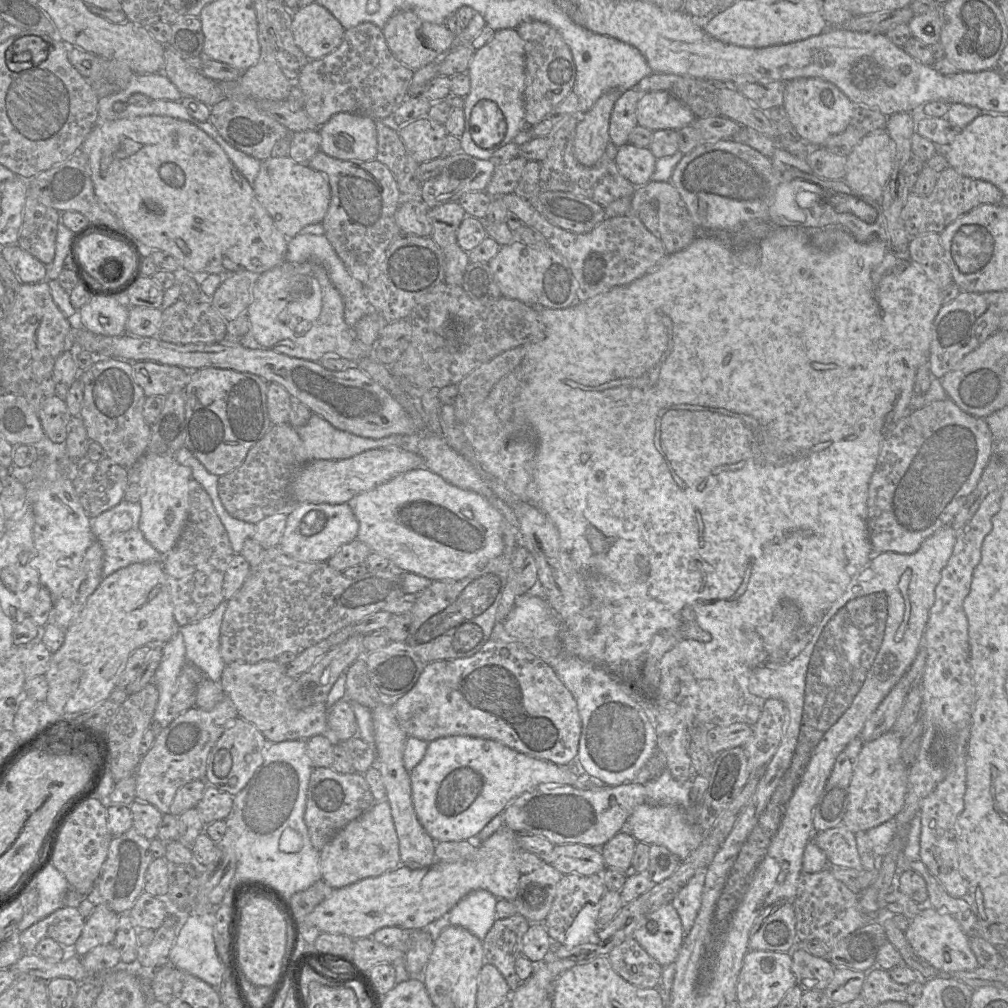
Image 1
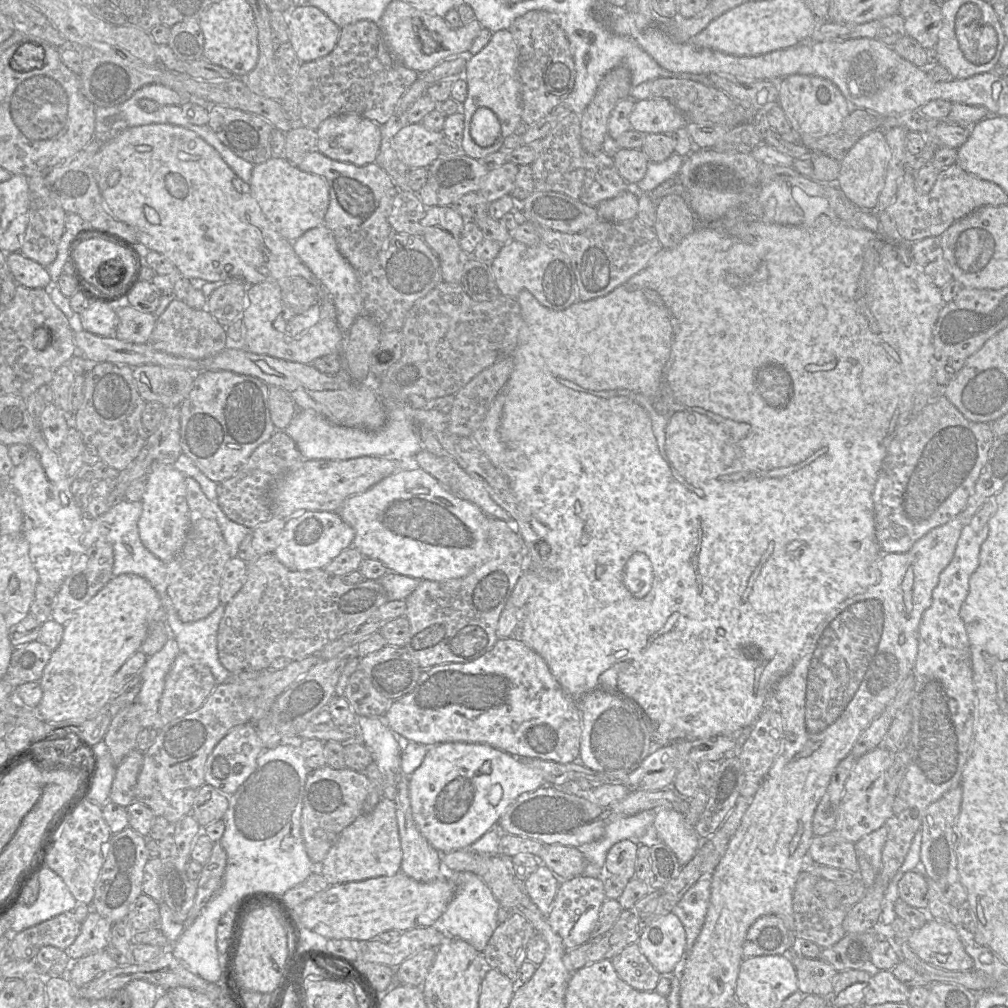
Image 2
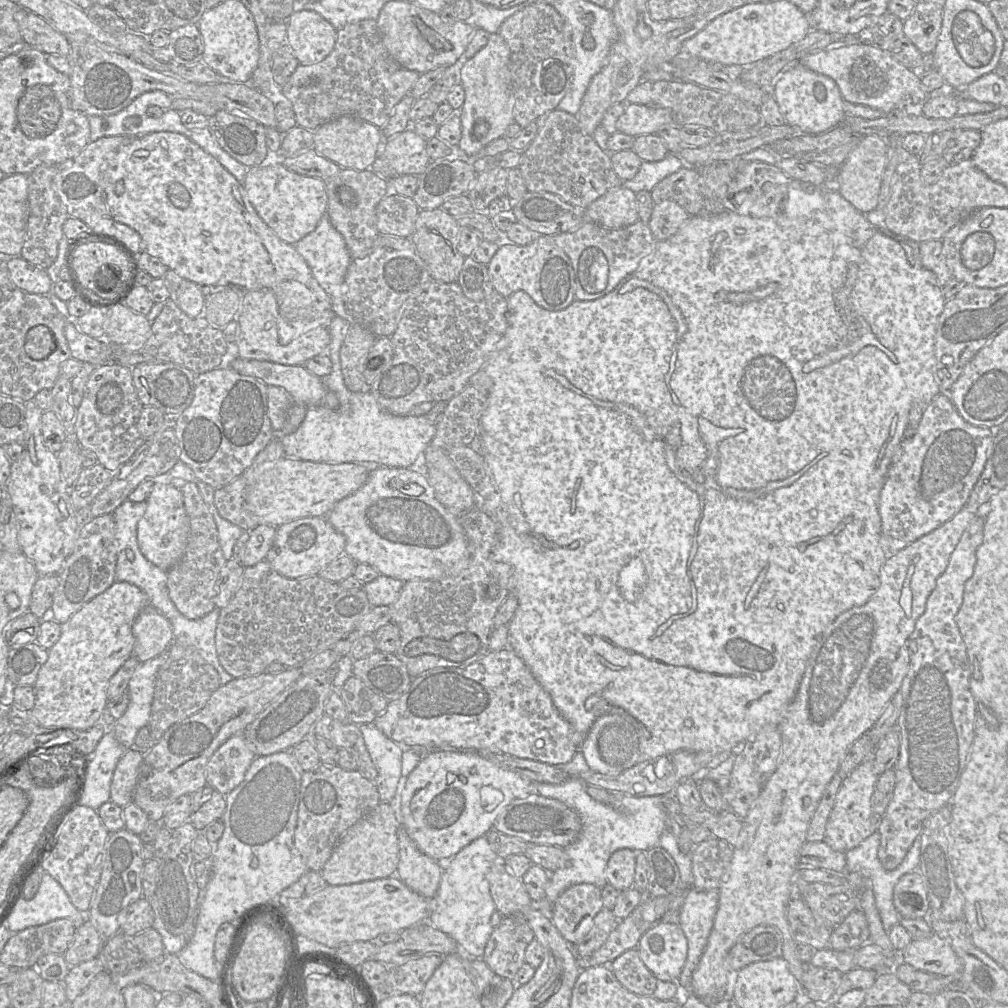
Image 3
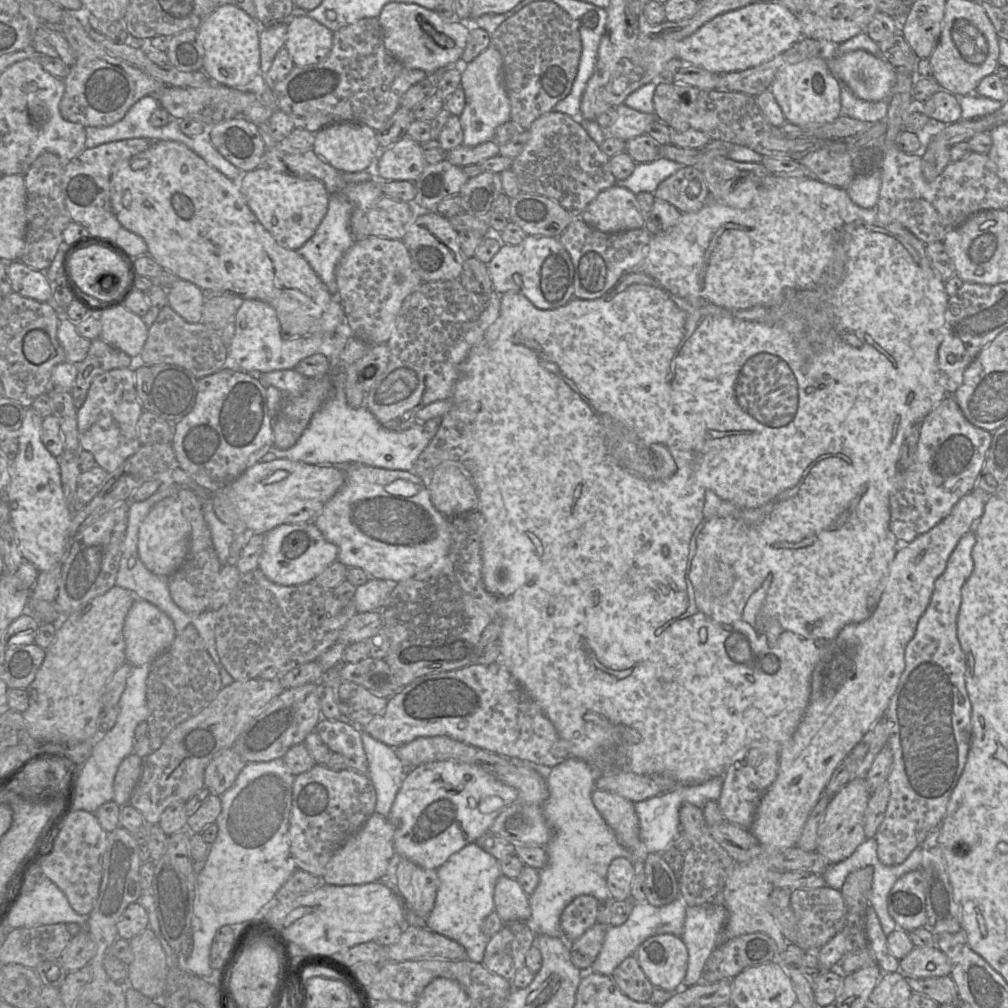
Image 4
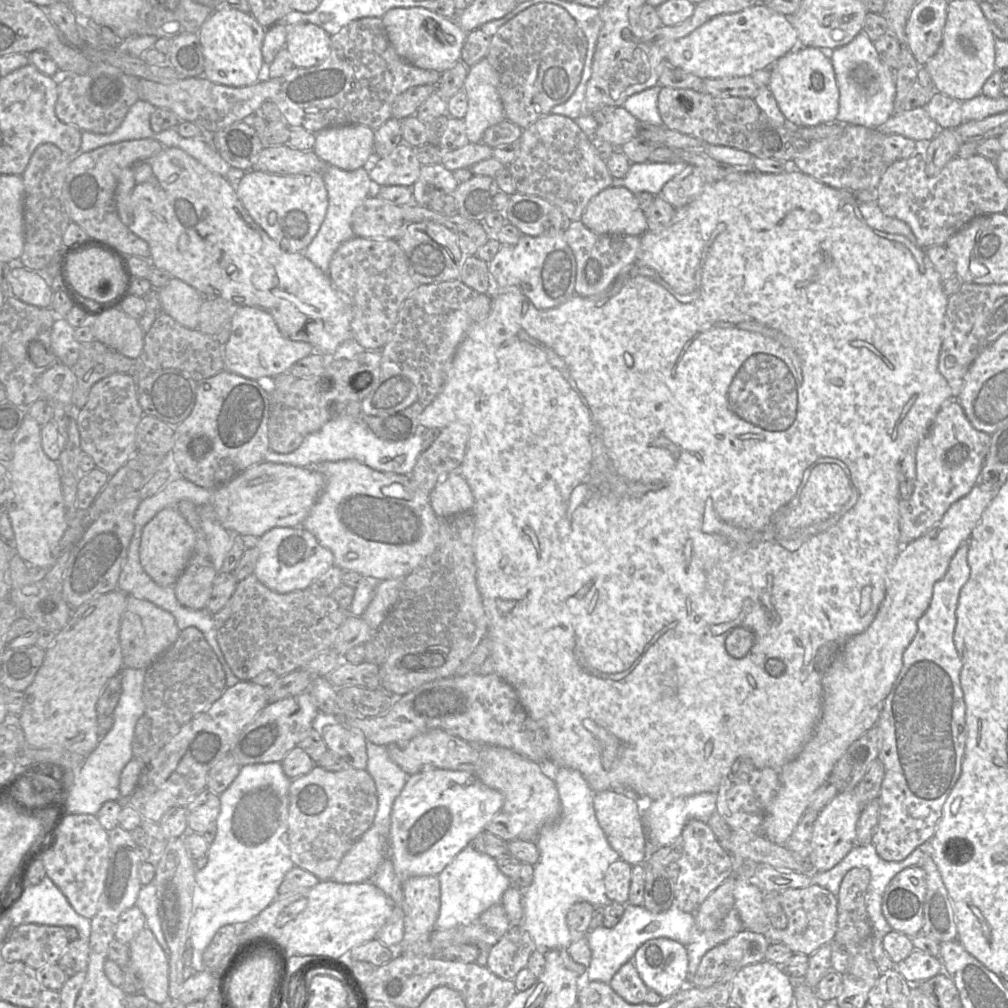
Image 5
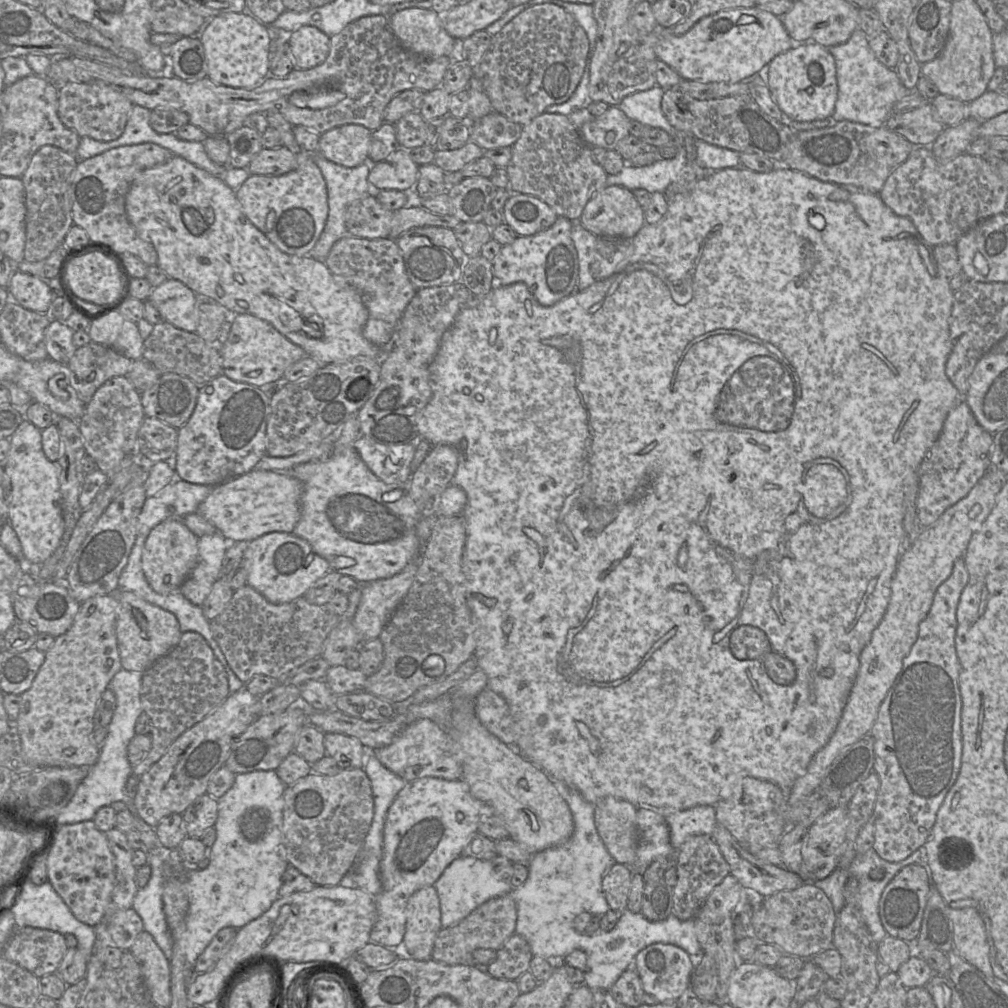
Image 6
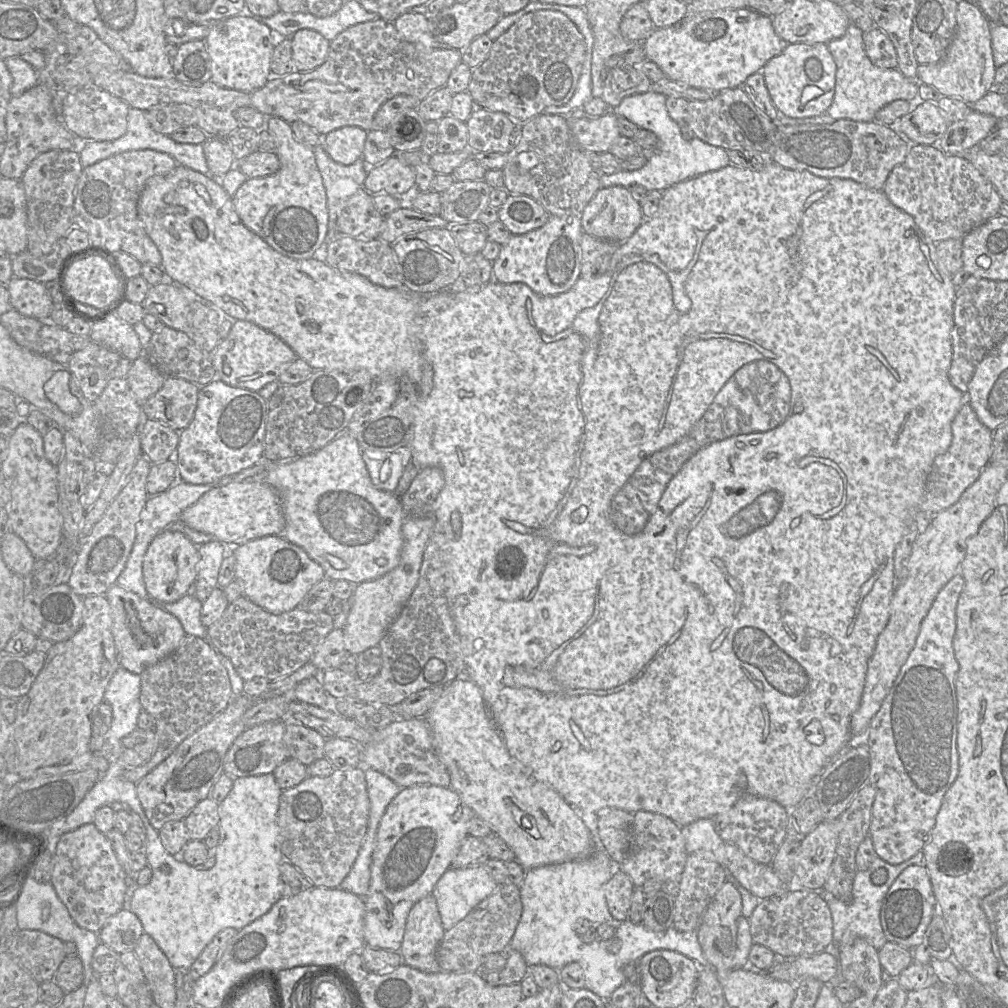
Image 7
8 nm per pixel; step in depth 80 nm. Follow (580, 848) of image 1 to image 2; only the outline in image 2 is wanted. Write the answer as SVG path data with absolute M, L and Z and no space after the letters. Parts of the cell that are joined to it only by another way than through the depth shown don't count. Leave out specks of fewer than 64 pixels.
M561 844L545 845L539 859L542 864L551 869L559 879L559 883L582 875L587 865L578 847Z

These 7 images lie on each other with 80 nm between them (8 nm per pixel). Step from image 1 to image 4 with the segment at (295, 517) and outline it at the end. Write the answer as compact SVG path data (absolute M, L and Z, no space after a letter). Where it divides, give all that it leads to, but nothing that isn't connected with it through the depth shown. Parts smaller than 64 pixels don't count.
M313 522L282 524L265 534L259 569L273 583L295 586L314 580L338 558L338 547L327 541Z

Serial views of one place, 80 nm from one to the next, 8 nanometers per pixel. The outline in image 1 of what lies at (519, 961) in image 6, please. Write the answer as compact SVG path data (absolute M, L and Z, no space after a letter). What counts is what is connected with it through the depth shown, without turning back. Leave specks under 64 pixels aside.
M522 915L496 919L483 940L485 963L494 965L501 972L511 992L521 984L515 962L522 955L523 936L530 925Z

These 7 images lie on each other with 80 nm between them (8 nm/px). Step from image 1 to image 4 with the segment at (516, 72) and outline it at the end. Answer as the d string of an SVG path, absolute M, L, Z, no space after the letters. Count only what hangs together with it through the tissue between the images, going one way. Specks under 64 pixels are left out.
M492 44L470 63L462 66L461 88L465 93L465 107L459 116L463 131L463 146L475 147L494 139L500 125L511 121L511 105L504 84L503 59Z

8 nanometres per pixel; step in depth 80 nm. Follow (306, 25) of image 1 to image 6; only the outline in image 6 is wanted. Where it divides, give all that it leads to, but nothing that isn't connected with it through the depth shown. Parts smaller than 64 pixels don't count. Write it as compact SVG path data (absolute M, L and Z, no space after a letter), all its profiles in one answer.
M302 26L287 35L295 69L308 70L322 64L330 51L330 38L313 26Z

